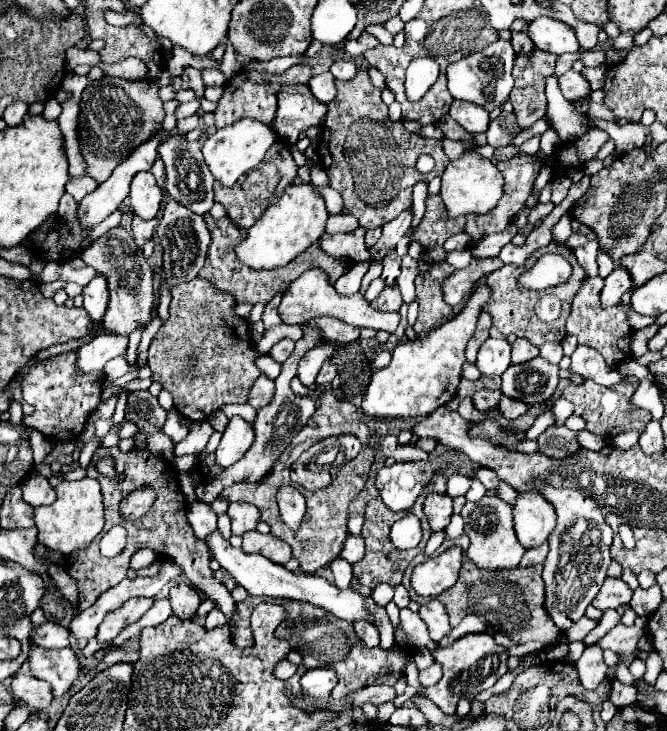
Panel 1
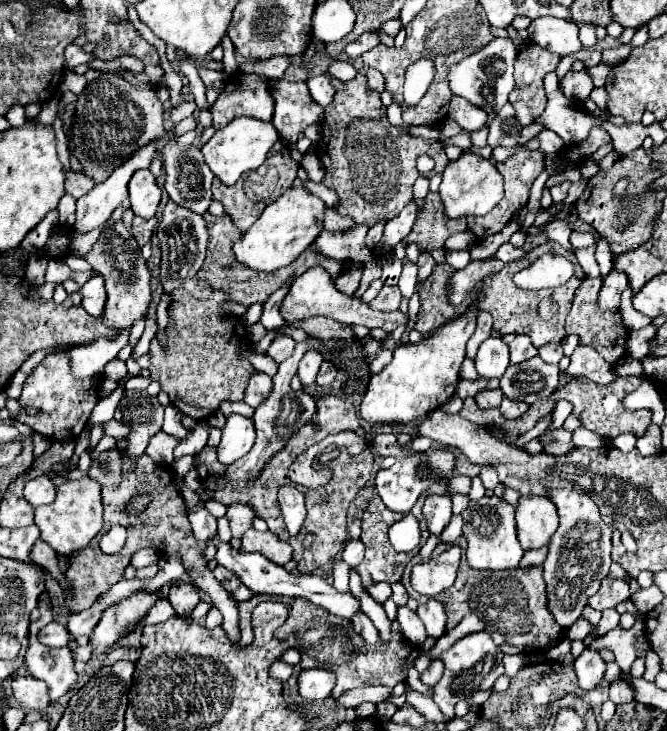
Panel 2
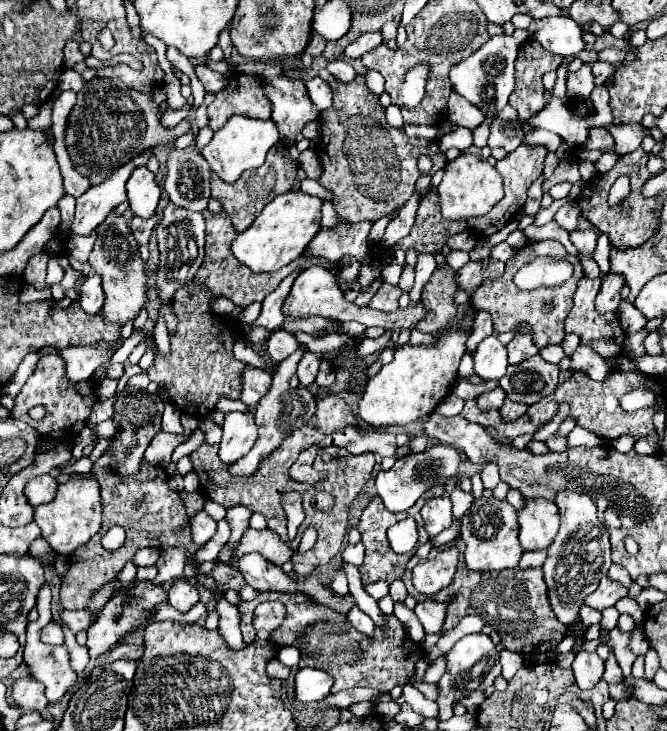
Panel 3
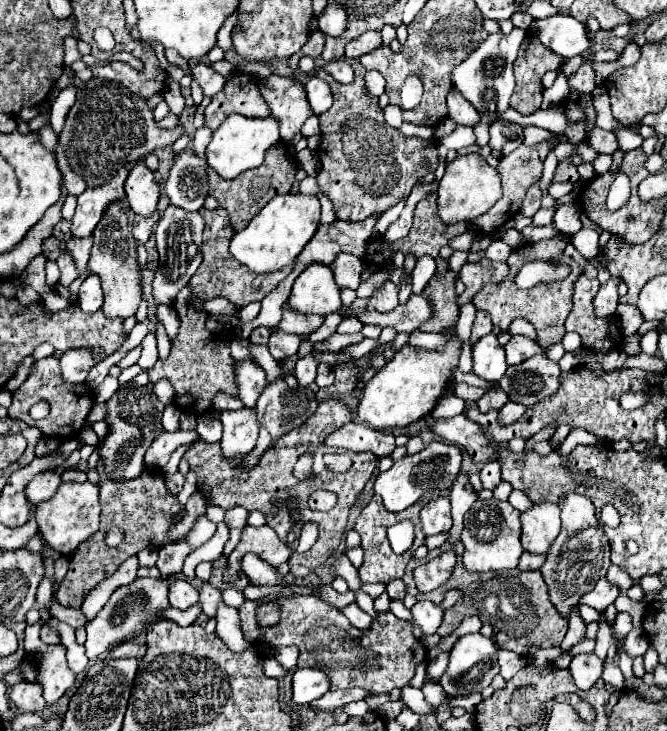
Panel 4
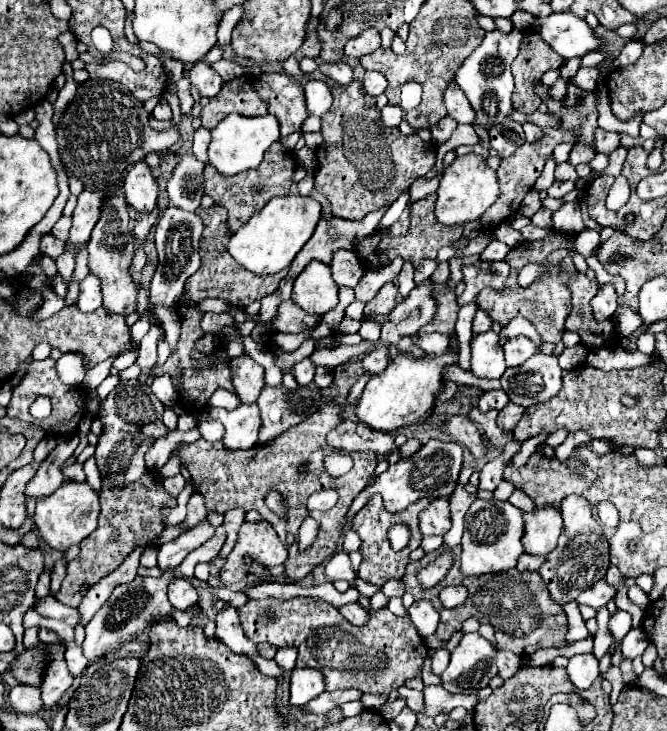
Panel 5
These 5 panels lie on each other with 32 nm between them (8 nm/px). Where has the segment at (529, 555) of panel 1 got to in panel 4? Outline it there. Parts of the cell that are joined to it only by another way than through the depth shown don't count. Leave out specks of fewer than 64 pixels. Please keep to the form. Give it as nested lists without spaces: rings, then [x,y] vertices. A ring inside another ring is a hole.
[[[524,552],[520,556],[520,564],[518,568],[520,570],[538,570],[546,560],[546,554],[530,554],[530,552]]]

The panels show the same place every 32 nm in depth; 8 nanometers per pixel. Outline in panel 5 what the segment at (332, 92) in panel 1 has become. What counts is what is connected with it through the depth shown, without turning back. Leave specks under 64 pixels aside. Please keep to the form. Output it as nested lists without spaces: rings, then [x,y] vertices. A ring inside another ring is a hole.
[[[308,80],[304,86],[304,92],[306,92],[308,114],[322,116],[332,106],[332,94],[324,80]]]

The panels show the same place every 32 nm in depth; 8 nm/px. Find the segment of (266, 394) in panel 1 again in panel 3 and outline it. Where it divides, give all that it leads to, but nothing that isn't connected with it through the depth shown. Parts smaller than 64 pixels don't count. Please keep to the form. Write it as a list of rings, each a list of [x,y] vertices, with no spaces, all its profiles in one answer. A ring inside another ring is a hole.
[[[246,368],[244,372],[244,388],[242,388],[242,402],[250,408],[256,408],[264,392],[268,392],[272,384],[272,376],[258,368]]]

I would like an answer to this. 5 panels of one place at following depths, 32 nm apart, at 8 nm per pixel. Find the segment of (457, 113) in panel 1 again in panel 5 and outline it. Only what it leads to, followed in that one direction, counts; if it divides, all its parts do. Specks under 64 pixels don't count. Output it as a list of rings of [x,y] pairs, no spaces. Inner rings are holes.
[[[450,82],[450,86],[444,92],[444,104],[446,104],[448,116],[452,116],[458,124],[474,124],[476,112],[470,106],[464,92],[454,82]]]

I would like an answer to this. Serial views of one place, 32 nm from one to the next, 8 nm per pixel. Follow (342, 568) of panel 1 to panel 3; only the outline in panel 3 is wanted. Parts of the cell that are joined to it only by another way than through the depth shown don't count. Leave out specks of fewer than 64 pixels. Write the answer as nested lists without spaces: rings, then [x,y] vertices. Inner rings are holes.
[[[336,571],[331,583],[331,588],[340,595],[346,595],[349,593],[347,578],[344,574]]]

